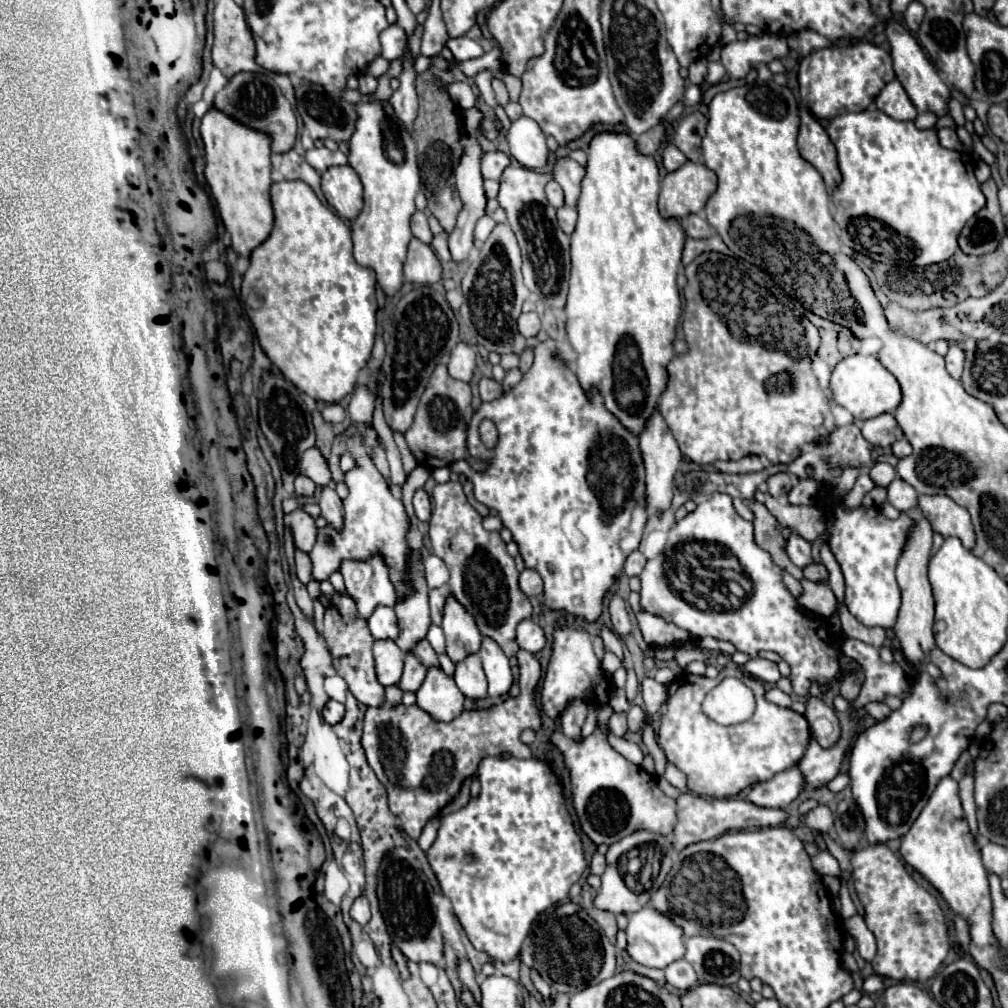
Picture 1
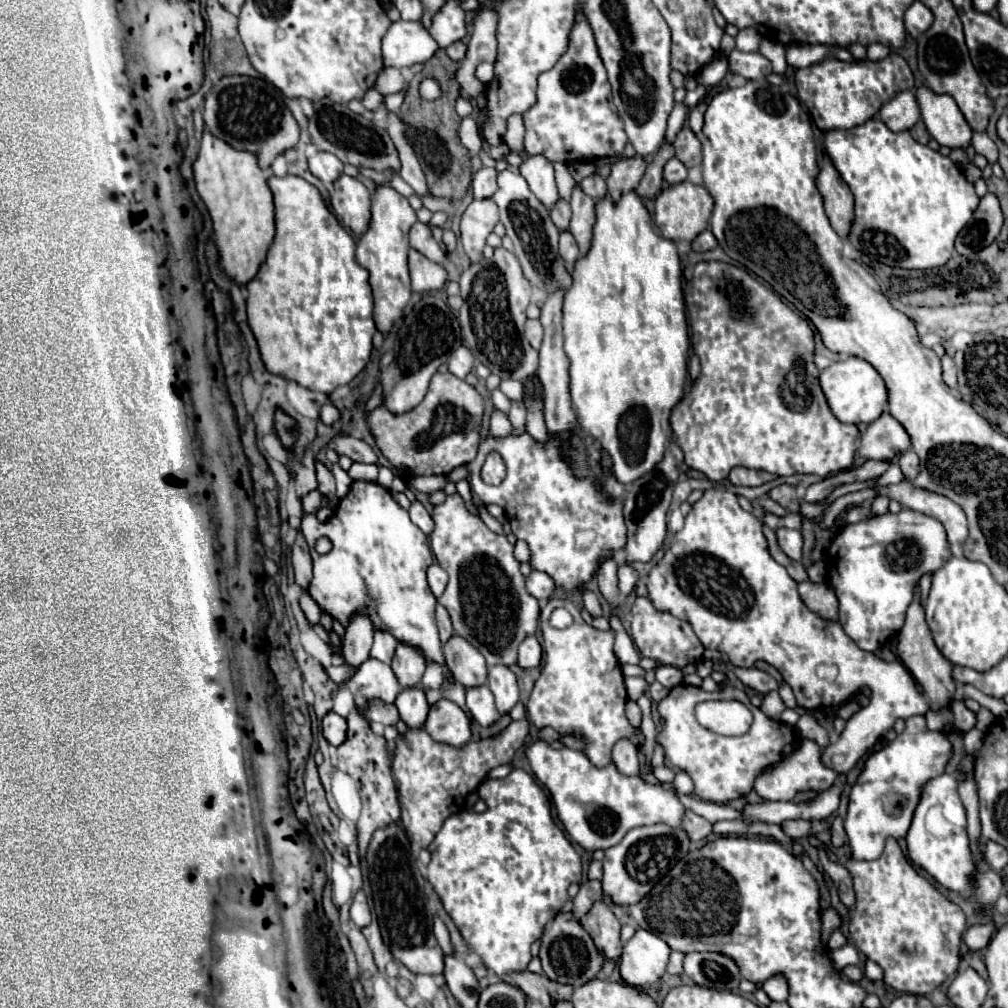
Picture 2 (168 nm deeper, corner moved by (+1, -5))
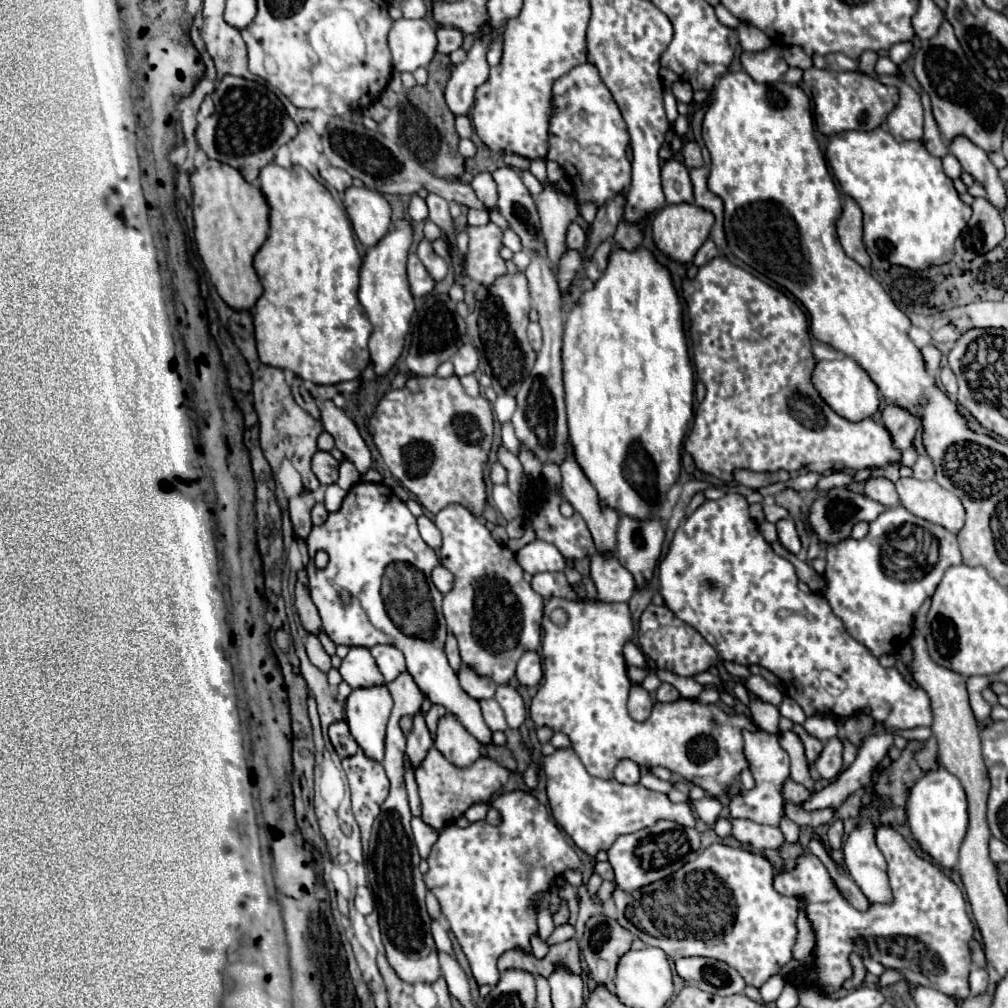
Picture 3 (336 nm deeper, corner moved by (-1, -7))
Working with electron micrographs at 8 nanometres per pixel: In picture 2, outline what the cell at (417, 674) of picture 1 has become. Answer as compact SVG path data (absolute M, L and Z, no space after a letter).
M415 688L415 690L403 690L397 700L395 706L399 708L401 720L407 724L407 728L425 728L425 720L429 714L429 704L425 700L423 690Z

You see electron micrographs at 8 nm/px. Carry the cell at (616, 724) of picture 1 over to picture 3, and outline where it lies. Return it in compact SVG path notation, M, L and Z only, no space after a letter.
M621 760L615 768L615 780L621 784L637 784L639 782L639 766L633 760Z

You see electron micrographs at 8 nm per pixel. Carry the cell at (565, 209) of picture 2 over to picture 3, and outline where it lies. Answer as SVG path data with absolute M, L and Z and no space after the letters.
M571 222L569 224L569 228L567 228L567 234L565 234L565 244L569 246L569 248L575 248L575 250L583 250L583 246L585 246L585 232L583 232L583 228L577 224L577 222Z

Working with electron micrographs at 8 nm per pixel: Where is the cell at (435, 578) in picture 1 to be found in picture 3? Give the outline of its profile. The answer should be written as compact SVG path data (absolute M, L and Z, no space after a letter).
M435 566L433 568L433 584L441 594L447 594L453 588L453 574L445 566Z

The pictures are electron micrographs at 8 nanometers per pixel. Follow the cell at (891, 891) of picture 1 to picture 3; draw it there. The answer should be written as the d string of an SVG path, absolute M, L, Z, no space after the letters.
M881 826L875 834L877 846L883 852L887 860L887 876L889 876L889 886L893 900L889 904L871 904L869 910L857 912L841 894L839 890L831 884L831 878L827 874L827 868L811 854L801 856L797 860L797 866L791 872L781 872L775 878L775 890L785 894L785 896L797 896L801 894L807 900L807 916L813 922L817 940L815 940L815 962L813 970L807 970L803 980L813 982L827 994L837 992L841 984L851 976L849 968L849 954L857 952L859 956L869 954L875 958L879 964L885 968L893 968L901 972L907 980L909 986L927 986L927 988L937 988L939 992L945 992L947 996L955 998L967 998L969 996L969 964L971 964L971 954L969 954L969 938L973 938L973 924L967 914L967 906L963 900L961 890L953 884L953 880L935 864L919 858L911 846L905 842L905 838L891 826Z

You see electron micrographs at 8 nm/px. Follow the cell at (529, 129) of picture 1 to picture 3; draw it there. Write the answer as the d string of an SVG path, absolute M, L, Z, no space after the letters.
M547 162L547 182L543 182L543 190L535 196L535 204L541 216L541 230L547 242L547 256L555 270L557 260L567 250L565 246L565 232L567 226L575 220L577 208L571 196L561 194L553 188L553 184L563 178L563 168L557 162Z

